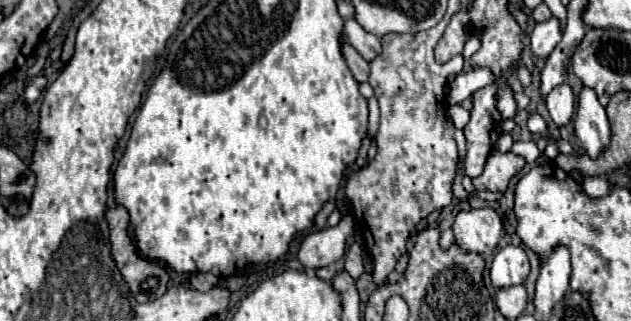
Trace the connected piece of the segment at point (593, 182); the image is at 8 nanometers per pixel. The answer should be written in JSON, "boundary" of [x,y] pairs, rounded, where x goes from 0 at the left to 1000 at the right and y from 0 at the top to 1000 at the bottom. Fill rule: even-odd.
{"boundary":[[[919,539],[919,551],[922,551],[922,583],[926,583],[926,595],[935,614],[957,614],[957,607],[964,607],[967,570],[960,558],[954,558],[954,551],[932,551],[932,545],[922,545],[922,539]]]}

